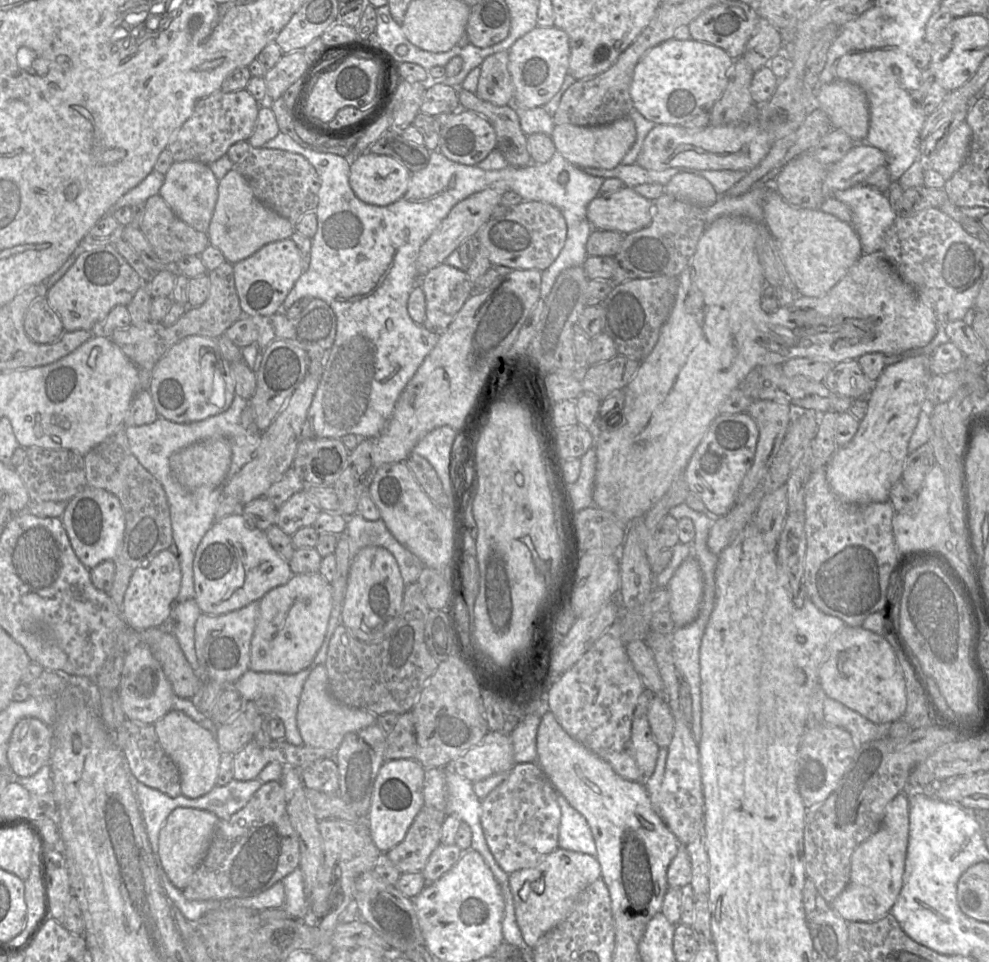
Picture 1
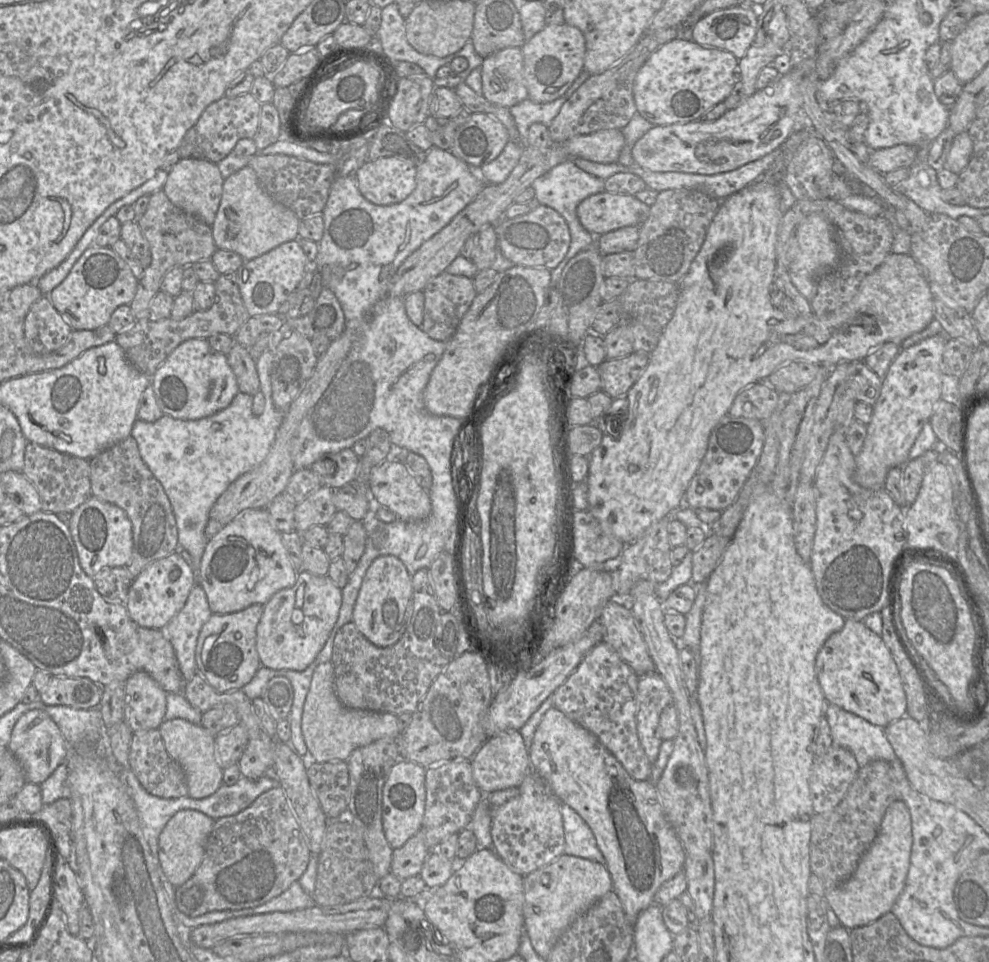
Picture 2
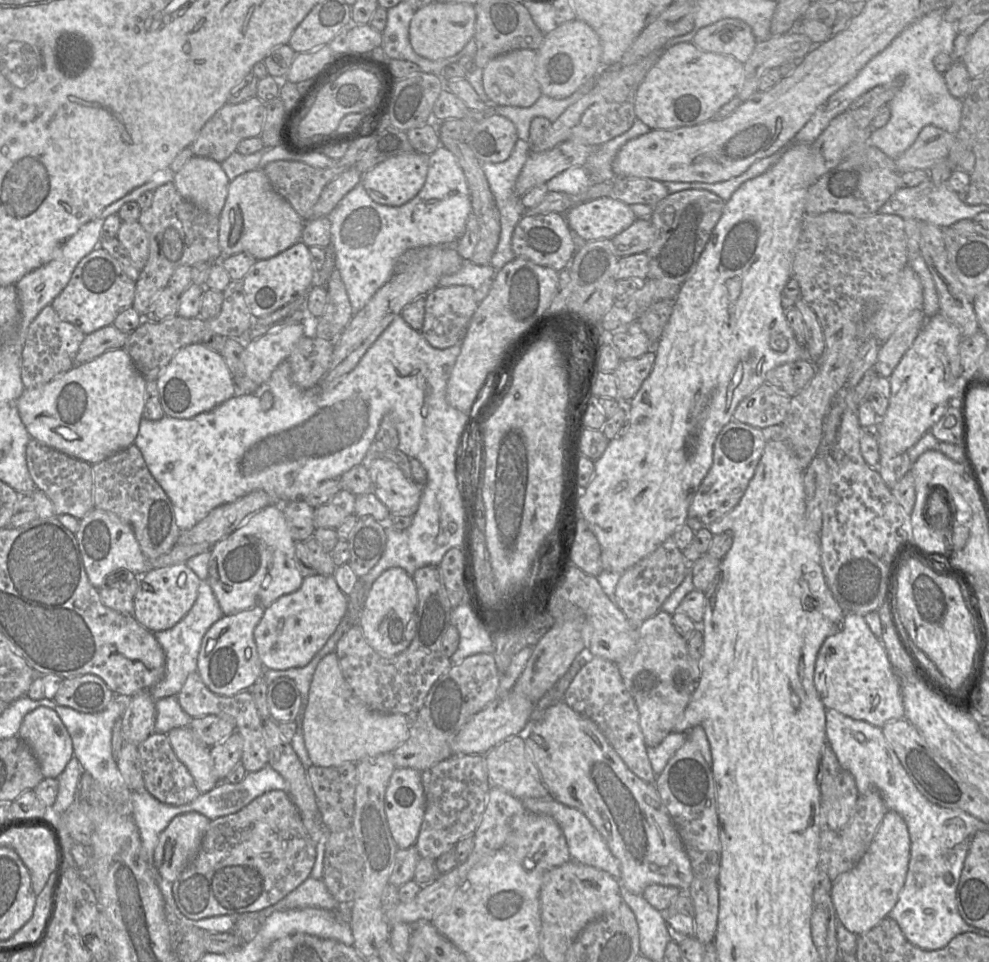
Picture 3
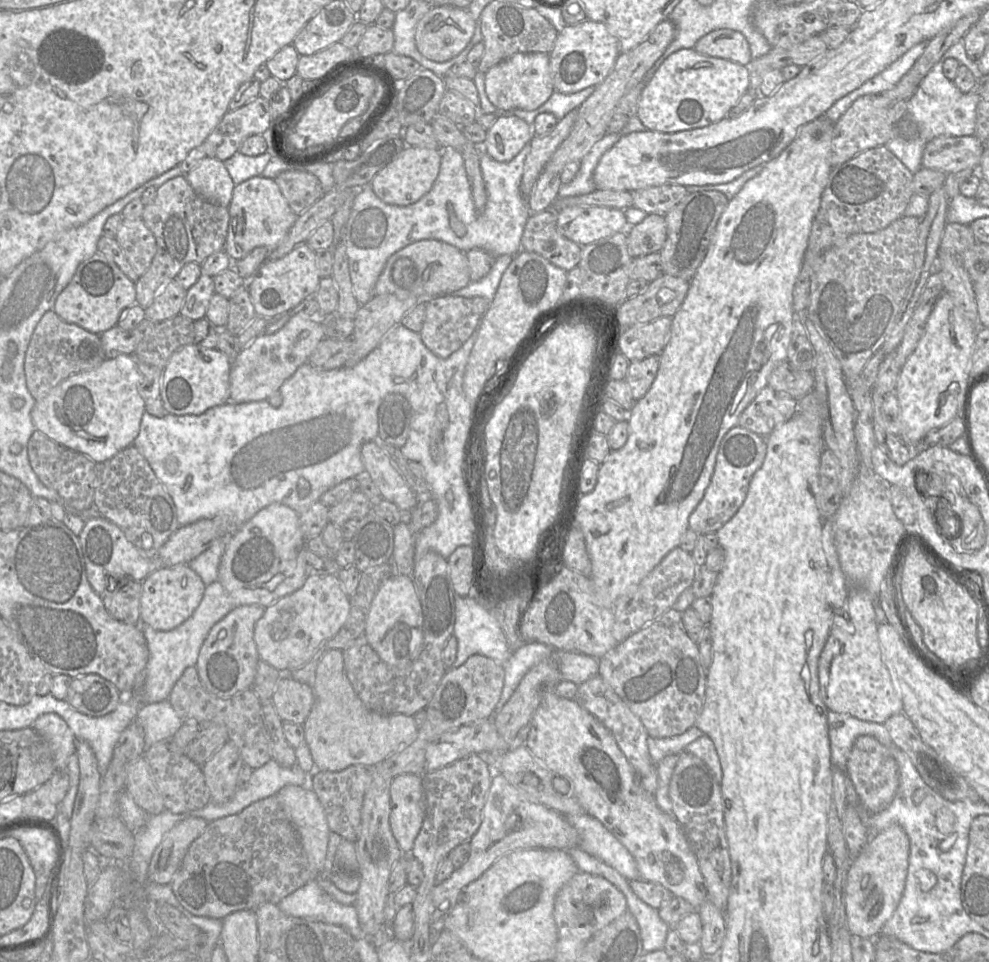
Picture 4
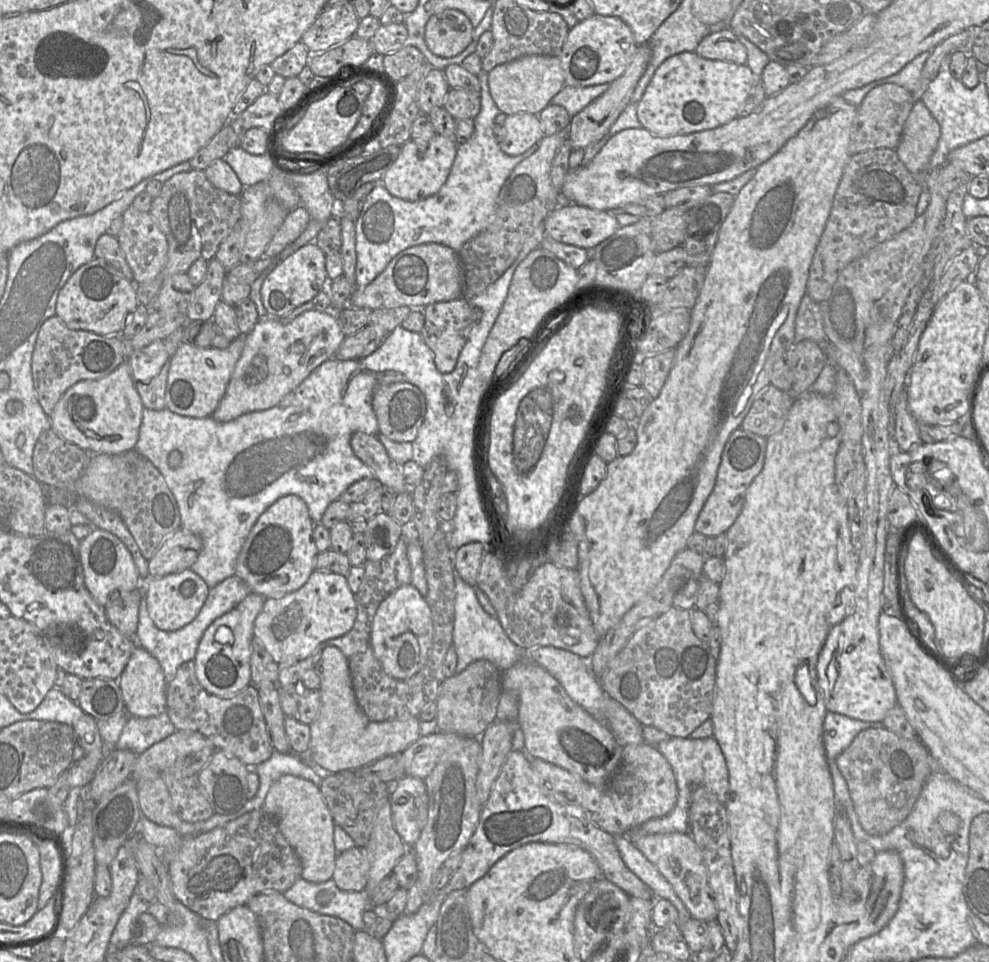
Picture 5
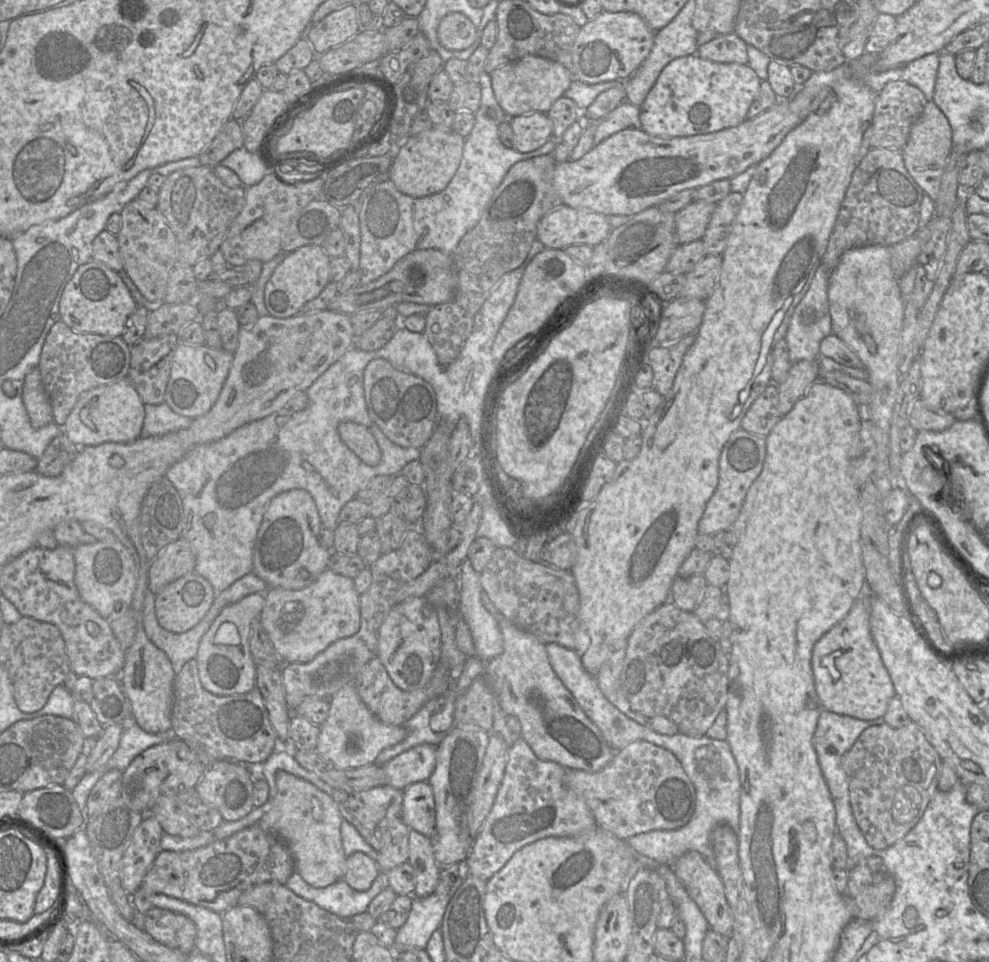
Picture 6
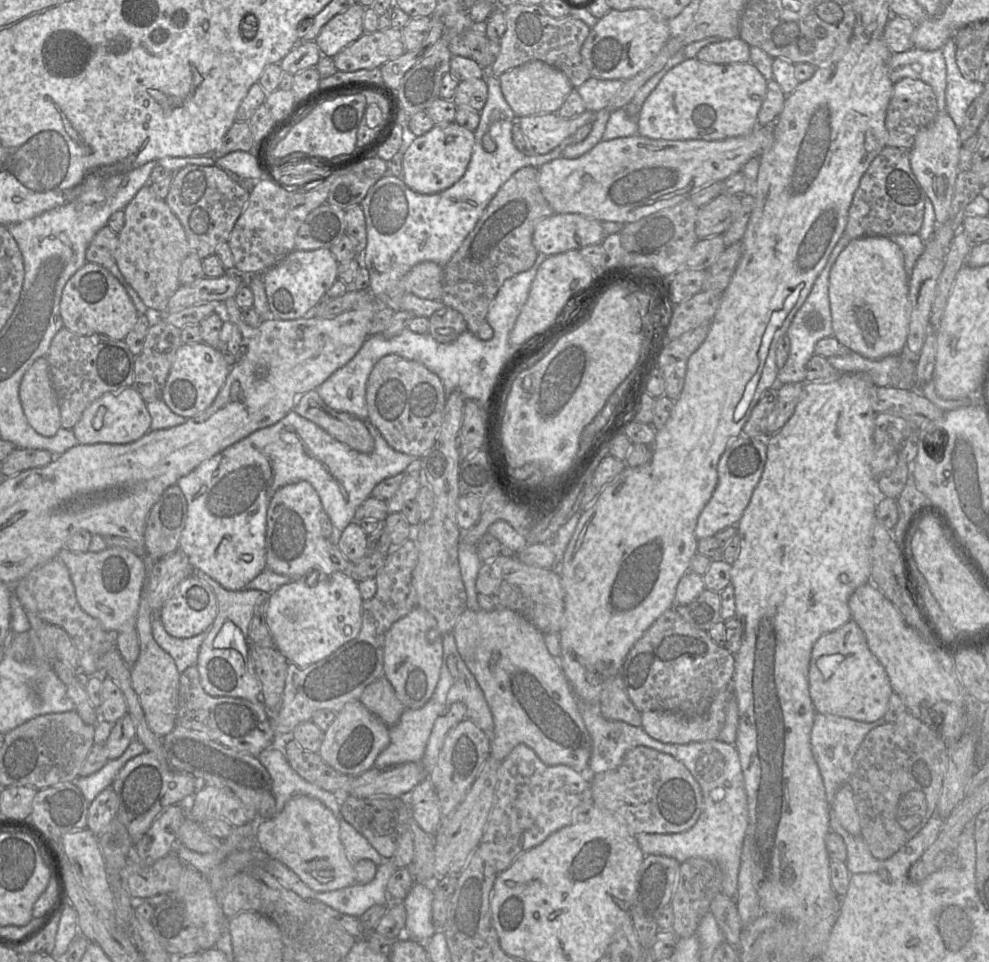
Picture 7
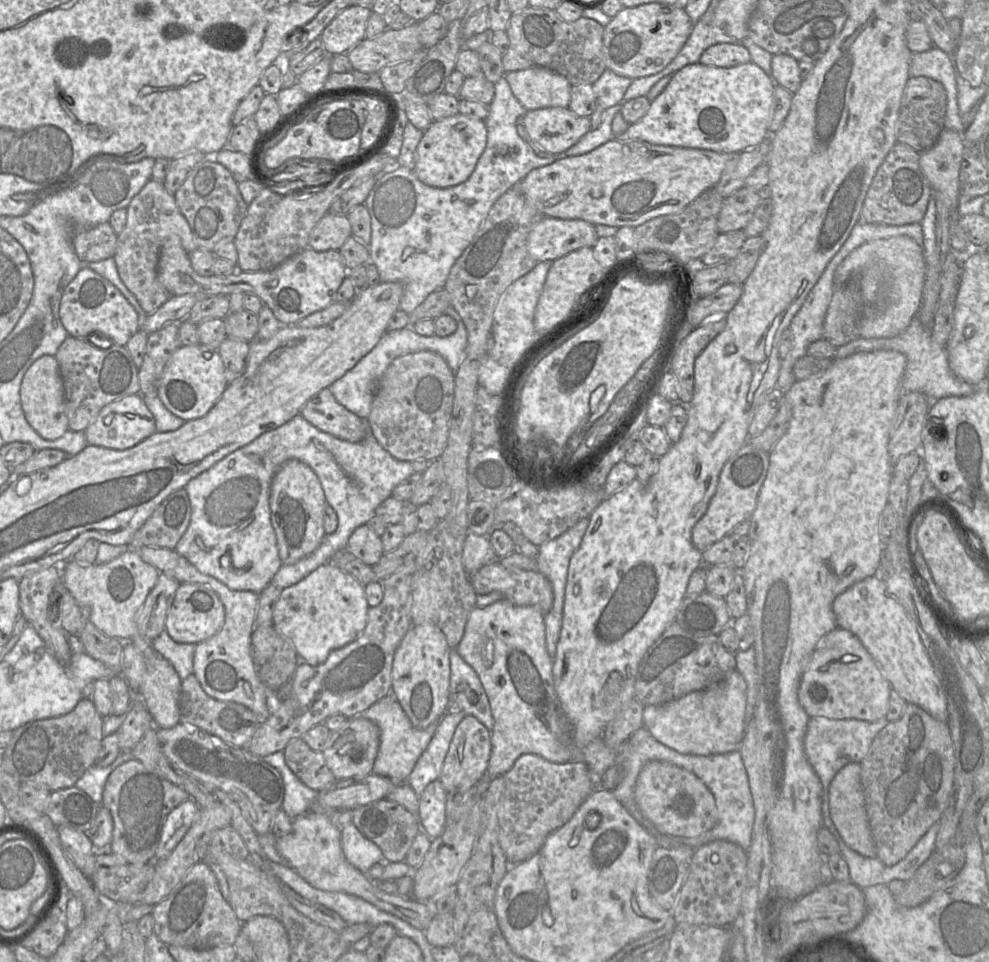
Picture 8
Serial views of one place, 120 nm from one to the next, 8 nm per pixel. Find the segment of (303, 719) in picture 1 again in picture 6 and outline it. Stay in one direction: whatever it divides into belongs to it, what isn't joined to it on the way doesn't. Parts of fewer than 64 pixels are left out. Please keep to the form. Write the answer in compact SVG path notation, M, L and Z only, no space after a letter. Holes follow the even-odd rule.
M354 683L343 686L329 703L328 717L320 726L316 751L337 768L354 769L372 764L383 749L400 743L407 734L404 725L381 722L362 702Z

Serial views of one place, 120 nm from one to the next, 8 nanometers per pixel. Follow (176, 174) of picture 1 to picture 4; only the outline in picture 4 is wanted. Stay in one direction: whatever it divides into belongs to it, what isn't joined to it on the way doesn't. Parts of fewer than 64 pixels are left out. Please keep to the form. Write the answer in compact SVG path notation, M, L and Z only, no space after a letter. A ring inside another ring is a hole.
M205 157L185 176L202 198L213 204L229 206L235 184L223 161Z

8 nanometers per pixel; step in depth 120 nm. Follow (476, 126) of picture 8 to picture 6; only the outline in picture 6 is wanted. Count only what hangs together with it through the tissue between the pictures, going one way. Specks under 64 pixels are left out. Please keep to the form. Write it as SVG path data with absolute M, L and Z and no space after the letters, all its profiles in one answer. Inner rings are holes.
M432 127L417 135L409 135L402 141L398 155L389 169L389 180L395 187L411 197L421 198L441 192L455 175L463 153L465 138L452 131Z

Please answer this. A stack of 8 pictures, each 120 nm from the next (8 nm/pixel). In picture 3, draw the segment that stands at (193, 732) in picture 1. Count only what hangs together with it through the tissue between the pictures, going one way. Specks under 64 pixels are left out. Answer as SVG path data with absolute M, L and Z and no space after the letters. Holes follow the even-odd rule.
M189 727L174 728L167 733L177 758L187 767L200 794L221 782L210 756L210 748L199 740Z

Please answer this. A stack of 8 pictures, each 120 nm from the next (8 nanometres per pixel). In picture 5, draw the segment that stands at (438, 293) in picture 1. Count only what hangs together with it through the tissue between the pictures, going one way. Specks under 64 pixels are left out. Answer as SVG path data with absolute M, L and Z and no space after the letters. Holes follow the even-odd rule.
M463 298L451 301L441 301L423 308L425 322L420 331L426 345L431 349L436 368L441 373L450 373L454 370L459 354L463 349L469 334L474 326L472 311L469 302Z

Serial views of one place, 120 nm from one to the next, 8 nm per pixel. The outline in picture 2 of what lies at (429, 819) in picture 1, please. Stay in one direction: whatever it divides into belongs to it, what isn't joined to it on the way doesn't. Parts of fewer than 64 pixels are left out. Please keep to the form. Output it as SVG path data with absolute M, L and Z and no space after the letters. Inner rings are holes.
M419 830L402 847L393 850L390 872L401 881L419 876L429 853L424 832Z

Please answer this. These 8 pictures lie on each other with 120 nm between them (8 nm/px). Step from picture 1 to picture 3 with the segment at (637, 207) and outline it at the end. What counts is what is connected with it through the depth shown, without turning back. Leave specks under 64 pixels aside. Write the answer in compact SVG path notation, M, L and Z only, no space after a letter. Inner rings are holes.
M613 197L579 203L563 215L573 234L585 242L612 239L637 220L629 205Z

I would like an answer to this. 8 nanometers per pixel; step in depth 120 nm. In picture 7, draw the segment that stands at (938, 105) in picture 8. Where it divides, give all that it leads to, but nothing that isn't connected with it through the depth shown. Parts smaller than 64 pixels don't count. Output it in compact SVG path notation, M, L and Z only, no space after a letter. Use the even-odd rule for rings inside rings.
M903 78L894 83L885 118L887 146L910 150L920 129L932 123L938 113L936 95L929 84L912 78Z

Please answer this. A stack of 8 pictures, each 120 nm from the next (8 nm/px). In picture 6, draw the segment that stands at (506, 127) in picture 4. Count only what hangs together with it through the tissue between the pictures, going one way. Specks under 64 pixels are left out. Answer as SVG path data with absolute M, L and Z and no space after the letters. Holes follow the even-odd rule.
M532 112L511 118L513 149L520 153L532 152L553 138L554 123L547 114Z

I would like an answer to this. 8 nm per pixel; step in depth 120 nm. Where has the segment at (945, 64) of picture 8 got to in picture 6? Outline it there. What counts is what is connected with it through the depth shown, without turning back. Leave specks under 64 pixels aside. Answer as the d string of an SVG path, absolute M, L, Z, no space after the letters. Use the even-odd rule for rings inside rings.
M929 53L910 63L885 71L878 72L881 77L887 78L884 85L890 81L906 81L918 87L927 101L934 101L934 89L940 63L939 53Z

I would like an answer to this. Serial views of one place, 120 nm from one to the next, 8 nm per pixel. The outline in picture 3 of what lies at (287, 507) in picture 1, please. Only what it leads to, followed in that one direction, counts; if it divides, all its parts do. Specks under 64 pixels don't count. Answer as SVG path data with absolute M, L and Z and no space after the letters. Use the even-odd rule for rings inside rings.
M341 489L327 503L314 510L314 524L316 528L337 529L351 514L355 514L356 495Z

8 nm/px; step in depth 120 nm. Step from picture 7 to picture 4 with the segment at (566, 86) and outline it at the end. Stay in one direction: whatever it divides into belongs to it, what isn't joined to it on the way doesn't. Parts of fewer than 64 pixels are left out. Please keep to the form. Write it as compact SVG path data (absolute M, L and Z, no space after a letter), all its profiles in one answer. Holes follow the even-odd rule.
M516 53L485 73L485 92L498 110L536 110L550 98L554 91L549 53Z

